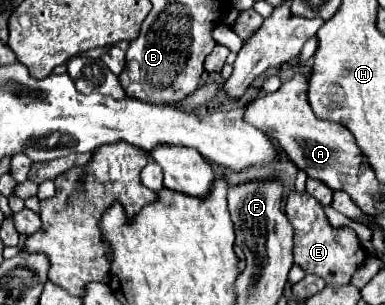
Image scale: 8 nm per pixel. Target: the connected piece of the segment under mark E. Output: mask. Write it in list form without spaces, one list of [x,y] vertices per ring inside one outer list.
[[[295,190],[289,194],[289,200],[285,204],[285,214],[295,230],[295,238],[293,238],[293,258],[295,264],[299,264],[307,274],[315,274],[321,276],[327,284],[349,284],[353,272],[363,264],[365,260],[365,250],[359,246],[357,242],[357,234],[355,230],[349,230],[349,226],[341,226],[341,228],[333,228],[327,220],[327,216],[323,214],[321,204],[305,194],[297,194]]]

